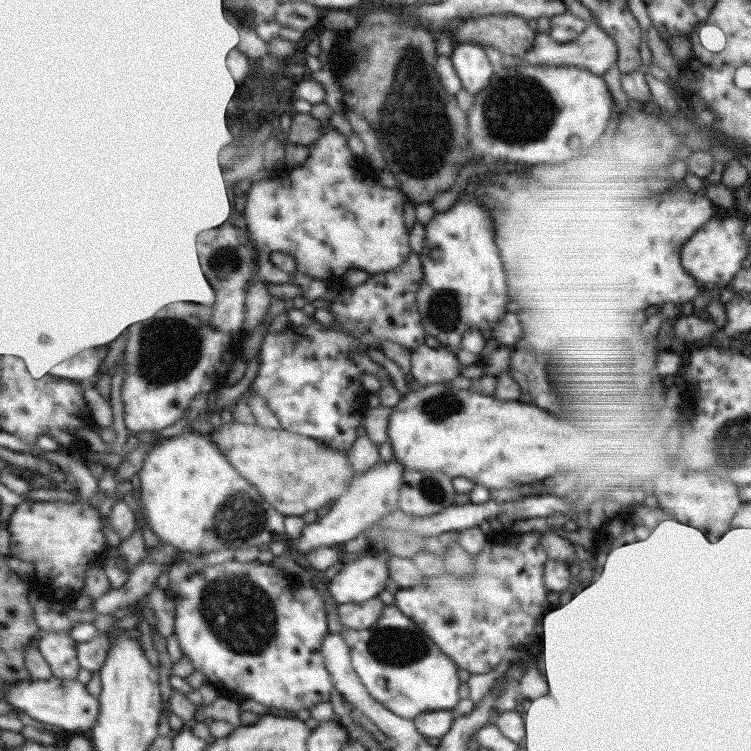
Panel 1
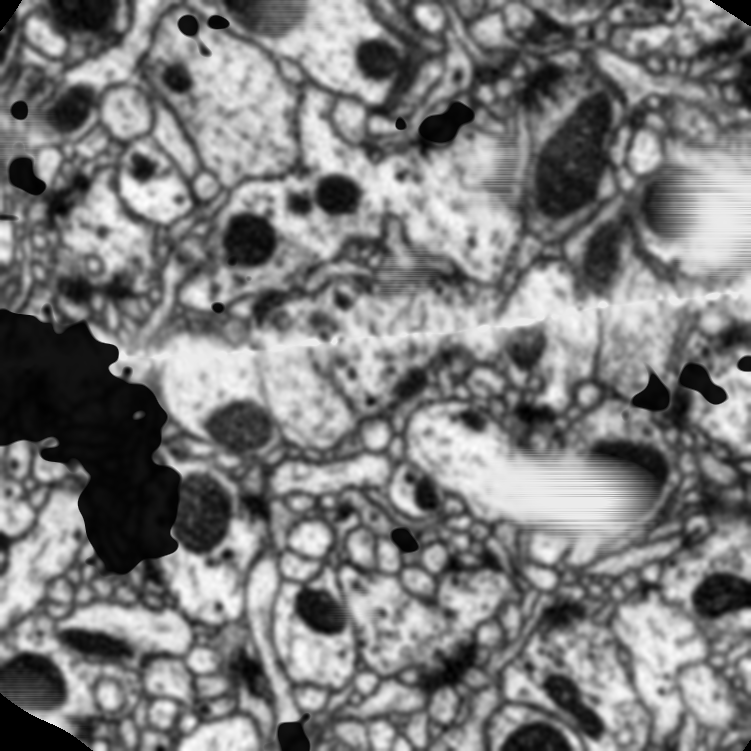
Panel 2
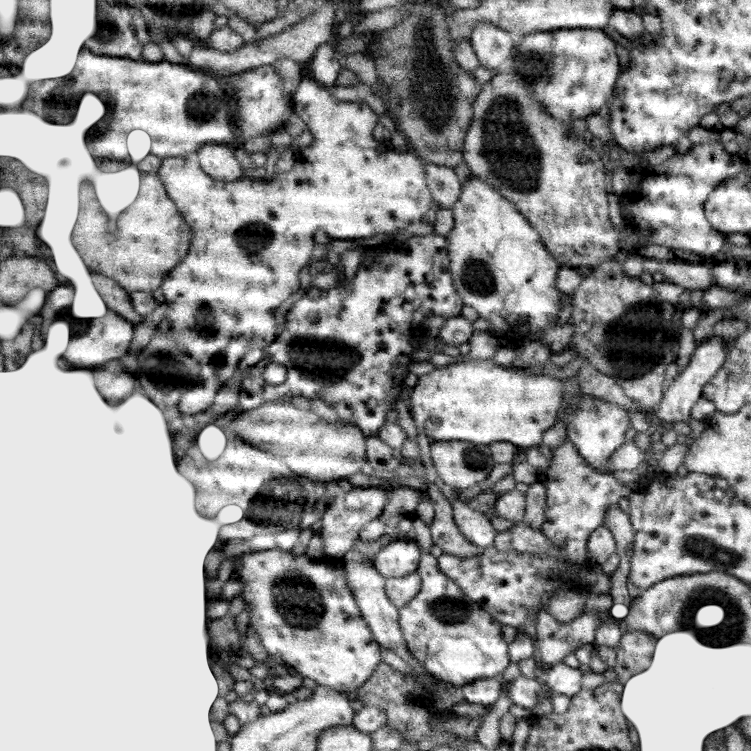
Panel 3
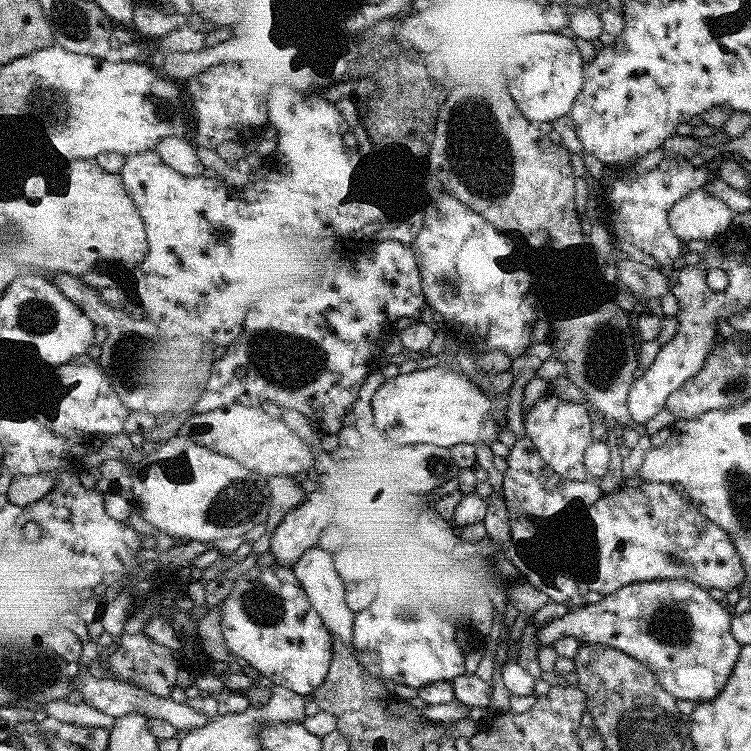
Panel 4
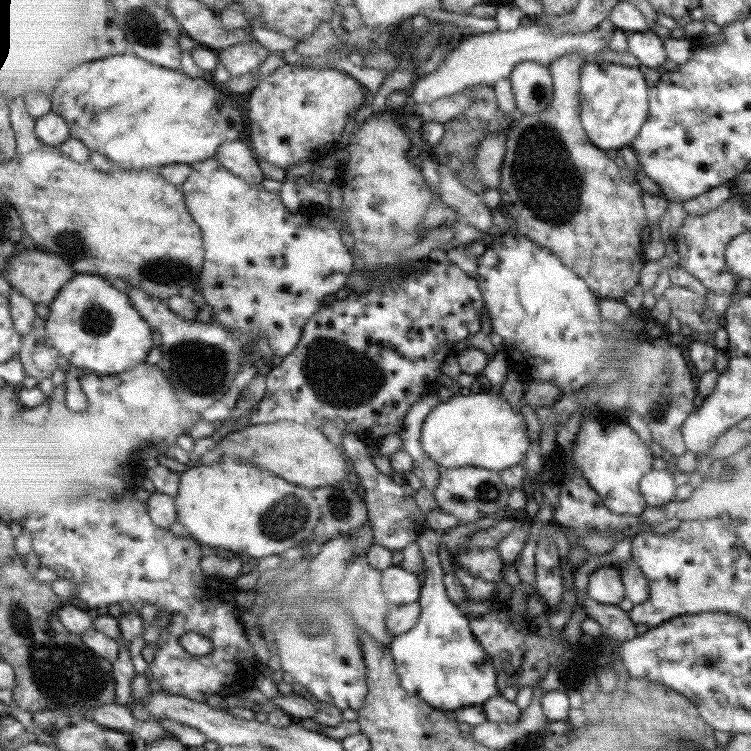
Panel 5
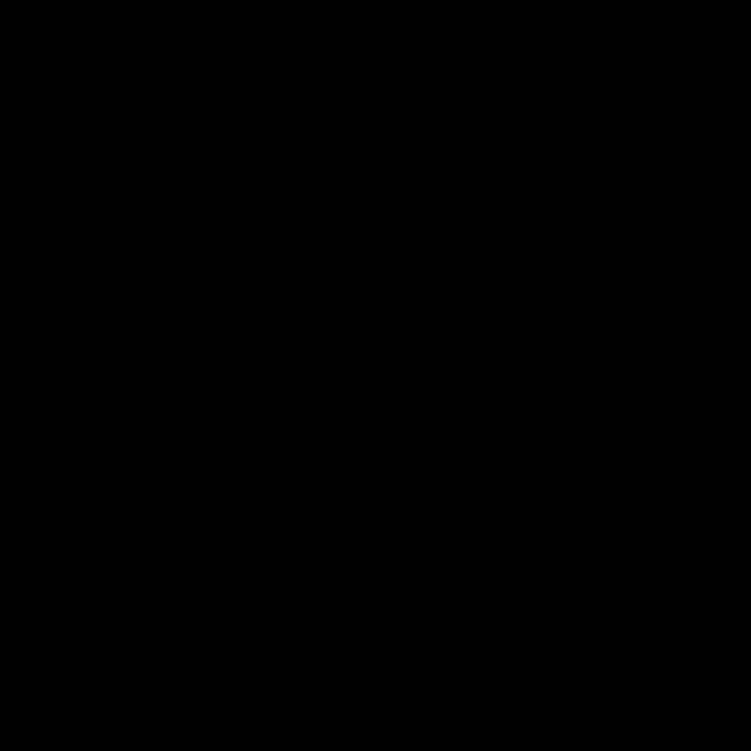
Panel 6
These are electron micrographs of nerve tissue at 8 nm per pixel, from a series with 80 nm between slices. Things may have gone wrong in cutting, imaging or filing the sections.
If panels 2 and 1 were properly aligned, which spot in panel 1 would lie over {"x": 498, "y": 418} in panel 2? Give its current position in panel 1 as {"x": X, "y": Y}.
{"x": 456, "y": 391}

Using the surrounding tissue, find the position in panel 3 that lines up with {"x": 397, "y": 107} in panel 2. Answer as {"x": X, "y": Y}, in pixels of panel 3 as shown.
{"x": 256, "y": 132}

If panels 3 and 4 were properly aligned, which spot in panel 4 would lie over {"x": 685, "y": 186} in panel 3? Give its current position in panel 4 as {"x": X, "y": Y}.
{"x": 653, "y": 193}

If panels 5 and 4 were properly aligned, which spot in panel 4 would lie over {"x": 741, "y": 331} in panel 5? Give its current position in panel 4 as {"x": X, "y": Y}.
{"x": 682, "y": 296}

